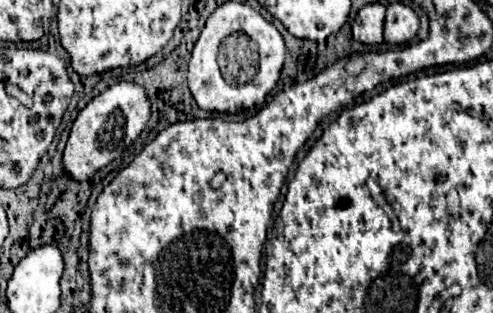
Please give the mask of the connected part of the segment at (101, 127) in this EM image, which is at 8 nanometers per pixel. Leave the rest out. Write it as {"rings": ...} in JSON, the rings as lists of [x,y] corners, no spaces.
{"rings":[[[122,81],[108,87],[78,113],[70,129],[70,137],[62,153],[62,165],[66,175],[74,181],[88,181],[98,169],[106,167],[132,145],[132,141],[146,127],[148,117],[150,99],[146,97],[146,91],[140,85]]]}

